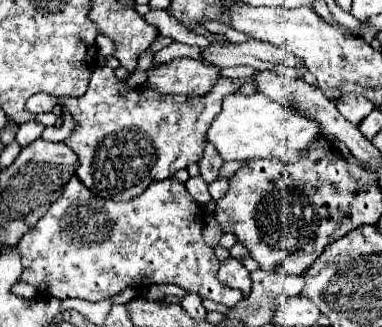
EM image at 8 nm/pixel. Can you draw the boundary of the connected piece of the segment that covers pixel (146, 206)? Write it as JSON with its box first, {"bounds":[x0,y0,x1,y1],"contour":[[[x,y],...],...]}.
{"bounds":[18,176,242,308],"contour":[[[72,176],[64,186],[62,198],[52,204],[52,208],[36,222],[32,230],[26,232],[26,236],[22,236],[18,242],[18,252],[24,262],[20,280],[54,298],[82,298],[88,302],[98,302],[132,286],[176,284],[228,308],[234,308],[242,300],[240,290],[222,286],[222,282],[218,282],[216,272],[220,262],[214,256],[214,250],[202,238],[202,206],[194,202],[186,186],[176,178],[152,182],[130,202],[114,202],[94,196],[76,176]]]}

